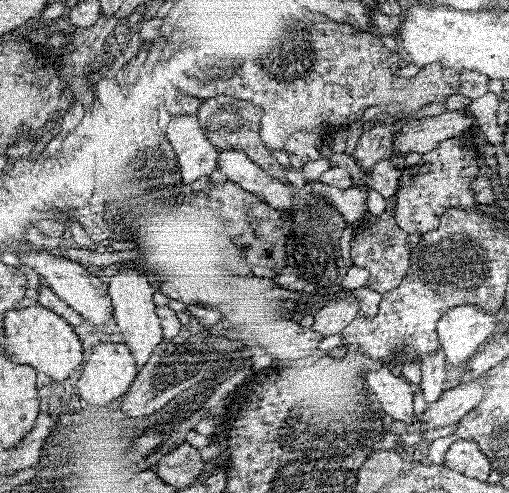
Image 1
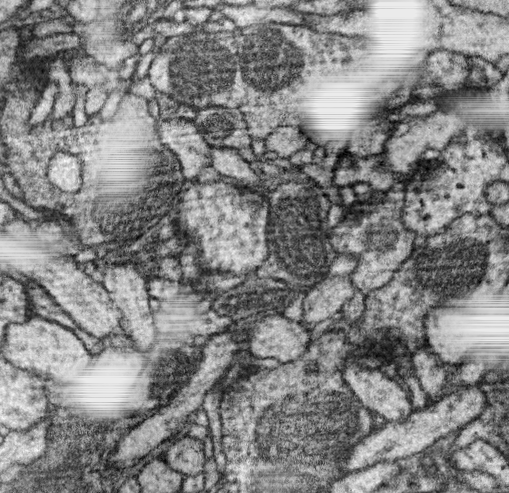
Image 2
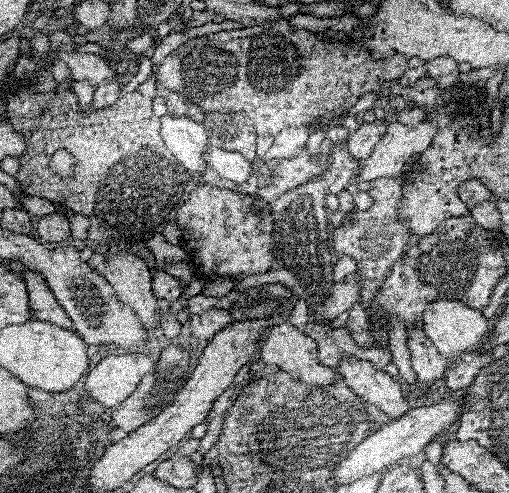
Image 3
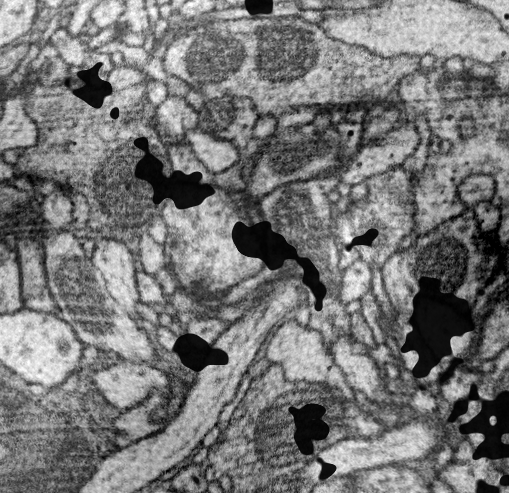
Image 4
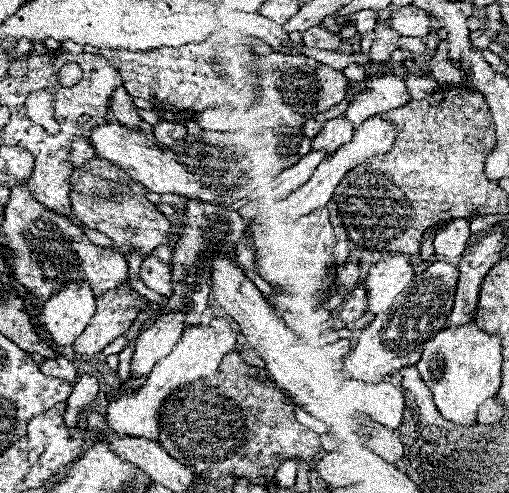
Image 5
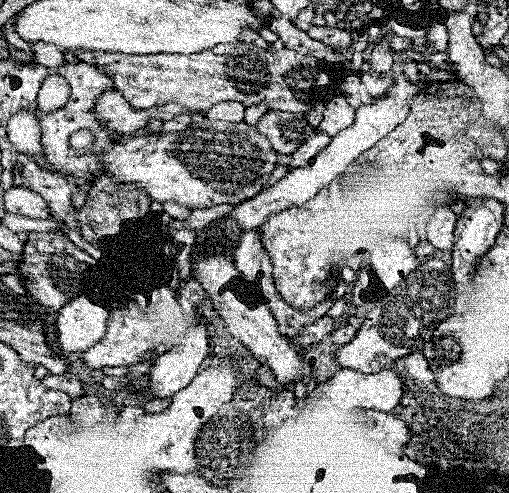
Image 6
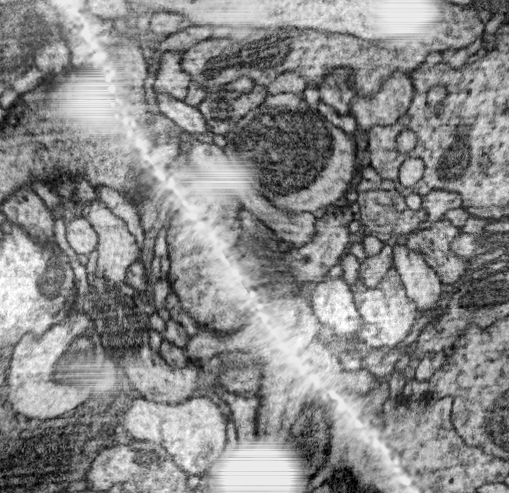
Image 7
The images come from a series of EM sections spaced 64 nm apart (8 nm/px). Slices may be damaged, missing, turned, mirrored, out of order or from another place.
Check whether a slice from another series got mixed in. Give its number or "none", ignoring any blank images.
none

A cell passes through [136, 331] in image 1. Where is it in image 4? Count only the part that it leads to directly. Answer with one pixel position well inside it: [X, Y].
[117, 266]

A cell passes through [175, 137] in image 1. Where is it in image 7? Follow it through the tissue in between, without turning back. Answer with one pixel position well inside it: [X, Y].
[173, 81]

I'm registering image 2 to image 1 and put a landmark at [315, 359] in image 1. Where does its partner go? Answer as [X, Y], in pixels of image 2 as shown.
[294, 357]

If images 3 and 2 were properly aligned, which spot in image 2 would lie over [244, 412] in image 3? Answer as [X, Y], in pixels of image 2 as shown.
[241, 405]

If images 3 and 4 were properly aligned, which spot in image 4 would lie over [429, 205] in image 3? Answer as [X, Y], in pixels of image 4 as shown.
[431, 204]

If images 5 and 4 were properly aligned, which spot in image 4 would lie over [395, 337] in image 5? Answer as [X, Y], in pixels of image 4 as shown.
[105, 323]

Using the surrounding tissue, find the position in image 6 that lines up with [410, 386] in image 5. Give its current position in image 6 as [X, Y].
[416, 369]

